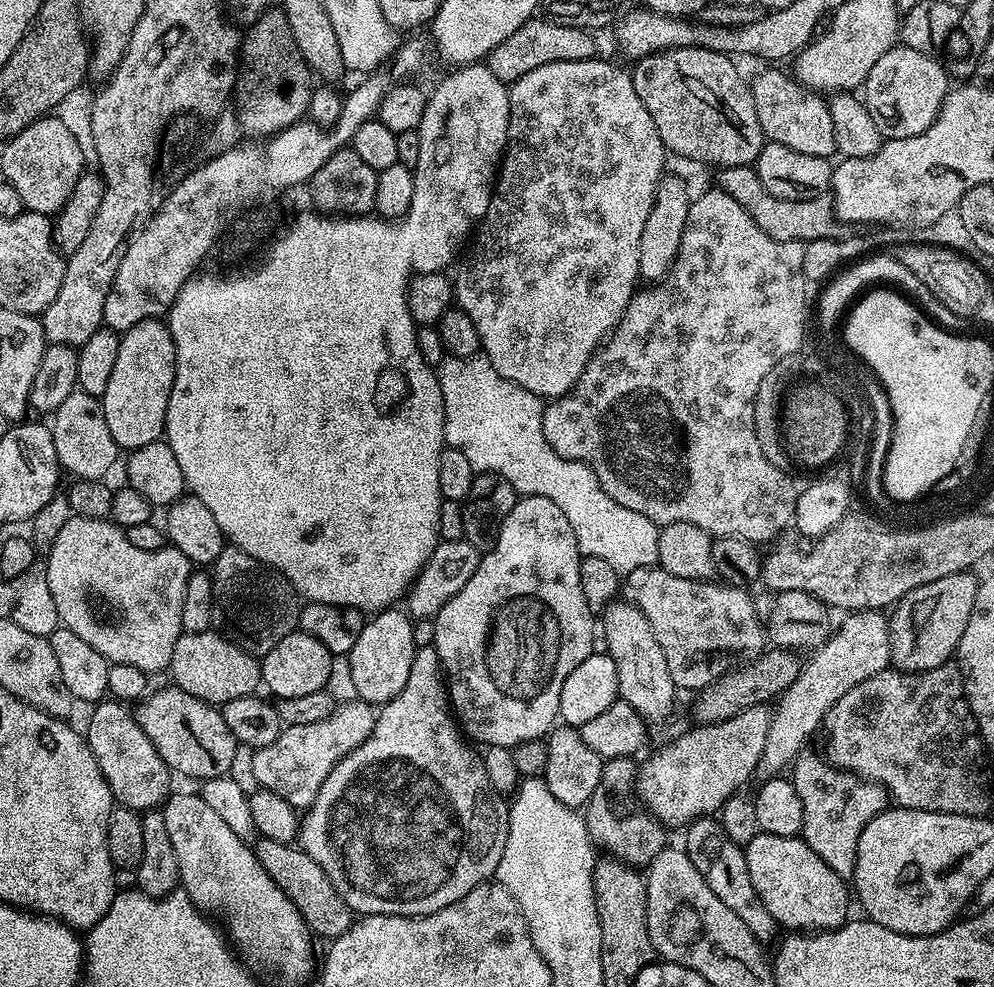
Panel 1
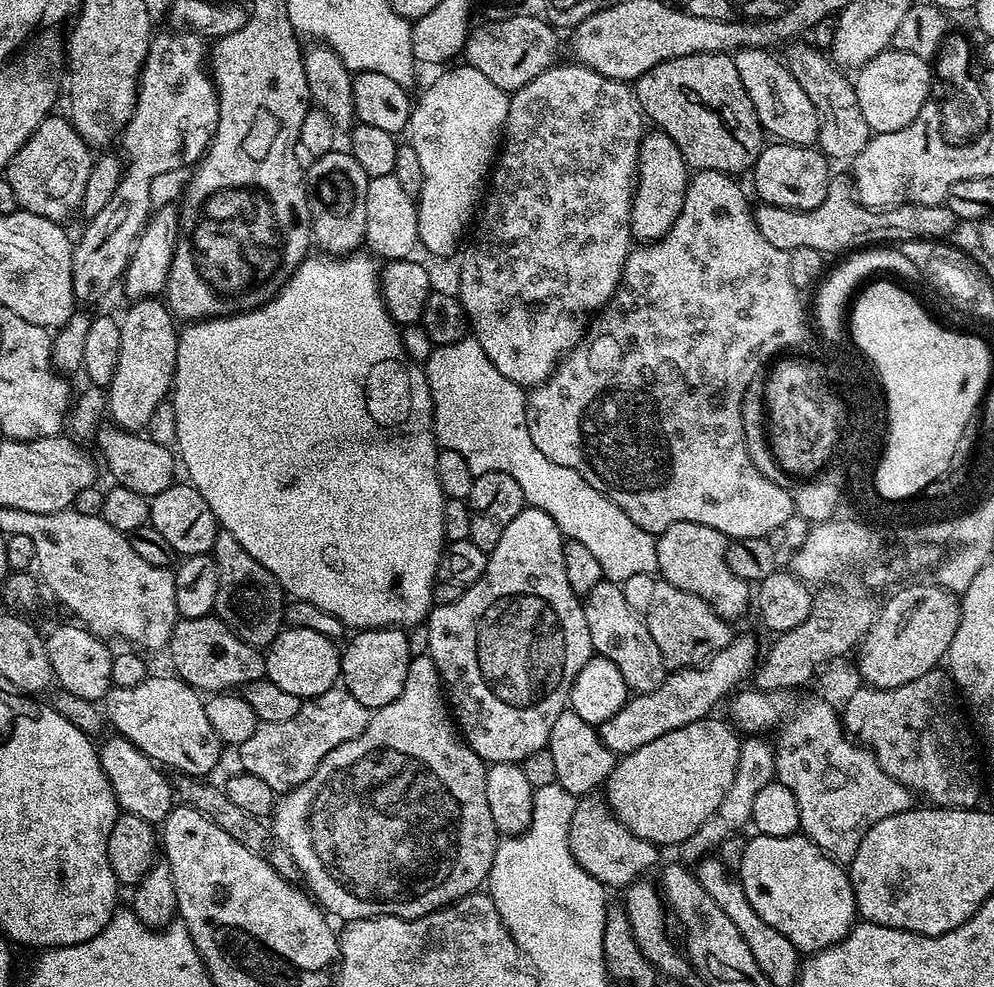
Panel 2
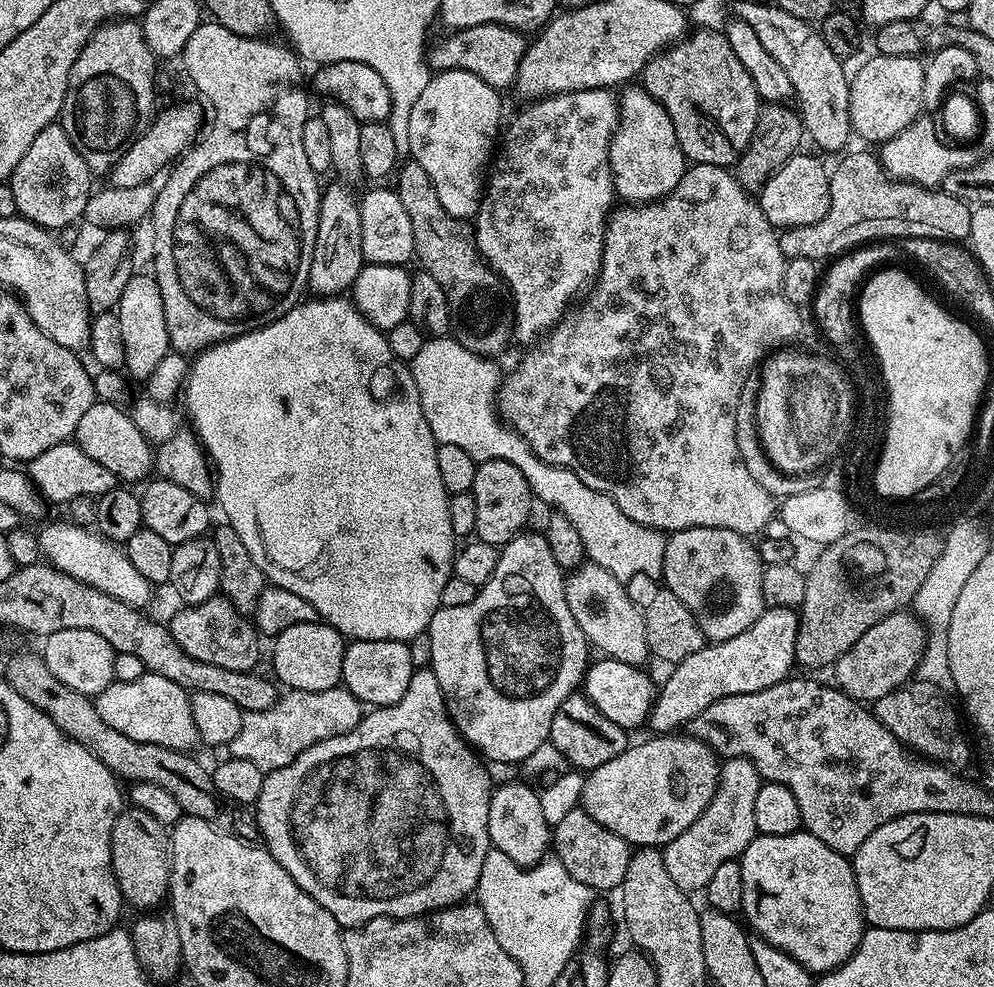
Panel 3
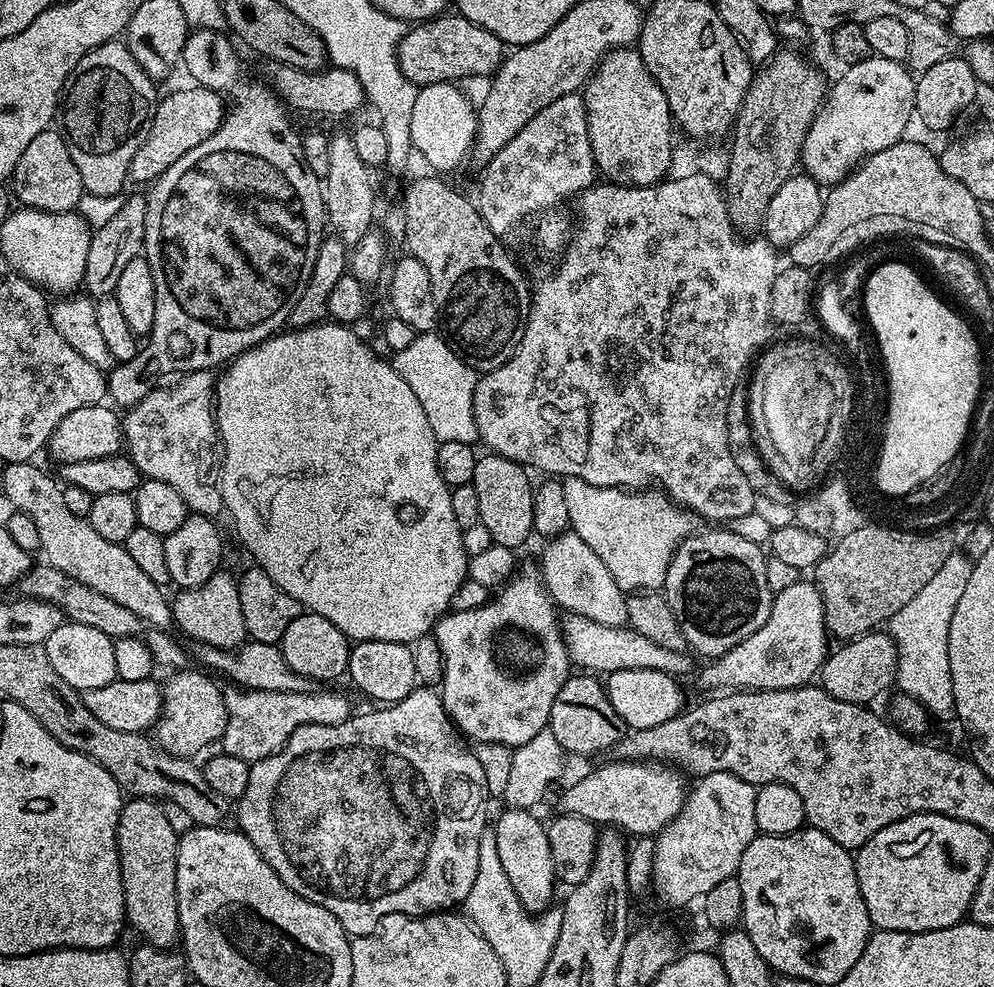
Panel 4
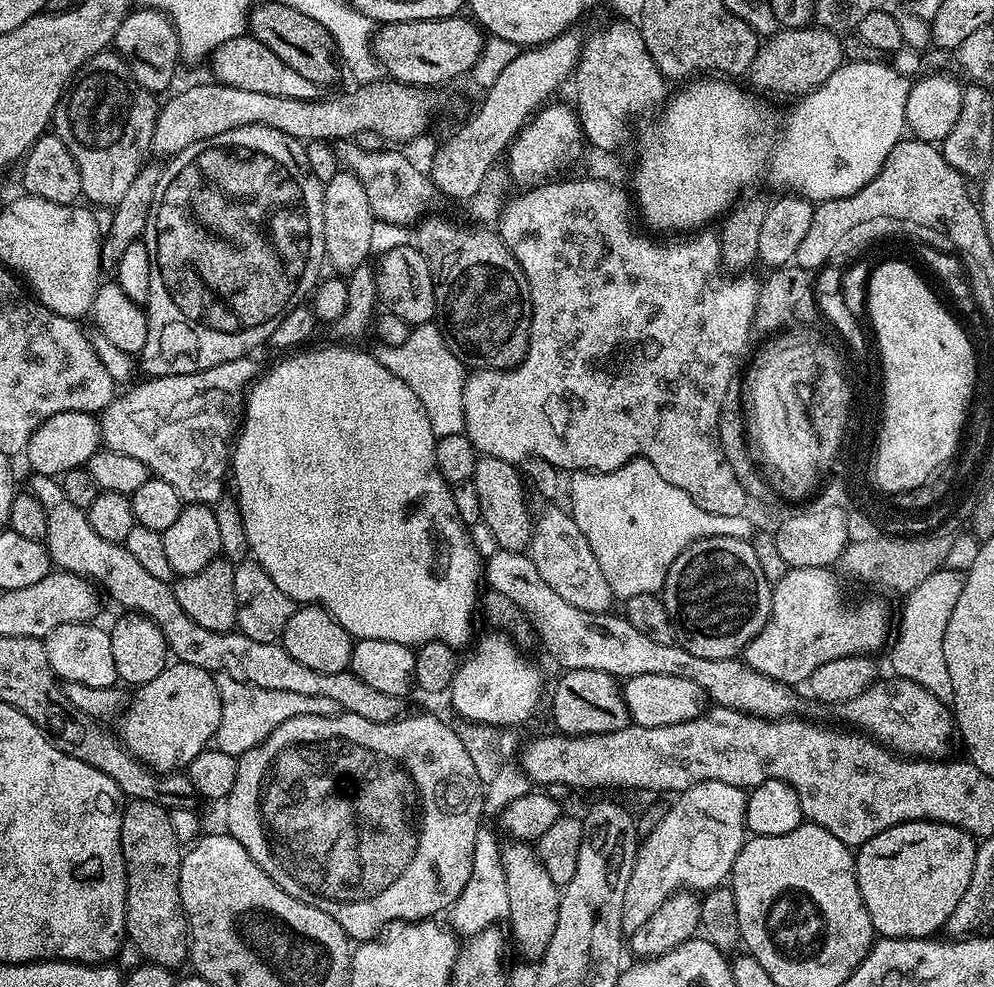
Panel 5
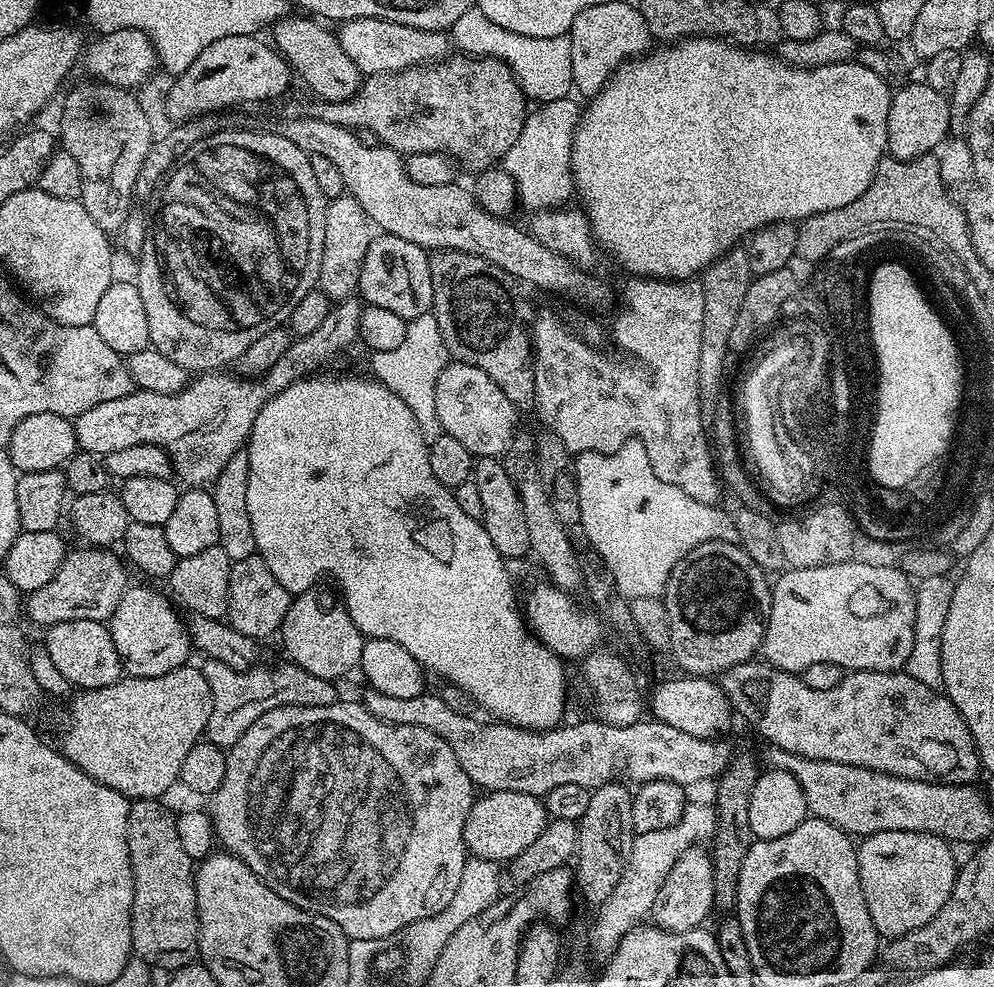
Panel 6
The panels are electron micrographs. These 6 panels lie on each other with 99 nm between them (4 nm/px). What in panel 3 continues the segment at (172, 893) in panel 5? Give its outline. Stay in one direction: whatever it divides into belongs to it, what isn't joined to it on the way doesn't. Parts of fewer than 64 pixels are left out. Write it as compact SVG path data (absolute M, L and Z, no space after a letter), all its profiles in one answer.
M128 806L114 822L110 858L114 878L118 882L121 901L136 910L152 910L165 903L169 895L168 884L172 880L170 832L165 824L157 822L146 810Z

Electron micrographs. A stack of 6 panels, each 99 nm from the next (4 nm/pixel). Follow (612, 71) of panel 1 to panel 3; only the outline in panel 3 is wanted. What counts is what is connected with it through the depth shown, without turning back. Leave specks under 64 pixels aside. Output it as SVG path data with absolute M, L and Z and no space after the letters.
M595 88L541 96L525 103L525 108L513 118L508 133L507 128L503 133L502 143L491 161L484 197L474 217L476 249L510 293L514 340L523 346L535 345L551 332L569 311L568 303L575 296L583 297L600 274L604 228L614 208L608 151L620 120L620 105L612 95L607 88Z

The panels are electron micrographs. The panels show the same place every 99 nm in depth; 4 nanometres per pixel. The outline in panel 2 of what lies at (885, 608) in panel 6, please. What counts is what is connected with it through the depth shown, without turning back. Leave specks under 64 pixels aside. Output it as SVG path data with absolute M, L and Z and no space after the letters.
M740 634L735 635L728 645L724 647L722 650L718 650L714 655L708 659L707 662L695 667L695 668L677 668L675 670L669 671L662 683L658 685L657 688L652 692L641 692L639 694L633 695L627 703L624 704L622 710L618 712L618 714L614 714L614 718L610 718L606 723L599 725L598 731L600 733L600 737L602 738L602 742L608 747L609 750L616 753L617 757L625 756L628 752L633 752L634 750L638 750L638 746L646 746L646 742L654 742L654 738L662 738L662 734L670 734L670 730L679 730L682 726L690 726L690 722L698 722L699 720L705 719L709 715L708 712L712 707L715 706L716 703L719 702L720 699L725 696L725 698L731 697L733 693L737 691L741 687L740 684L744 679L751 677L753 673L755 673L758 667L758 652L756 656L756 640L752 636L740 636Z

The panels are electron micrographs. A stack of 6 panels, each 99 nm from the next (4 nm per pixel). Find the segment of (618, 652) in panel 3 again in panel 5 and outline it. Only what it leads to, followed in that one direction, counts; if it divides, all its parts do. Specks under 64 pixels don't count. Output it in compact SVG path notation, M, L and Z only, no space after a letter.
M548 508L541 516L535 517L532 526L532 541L526 549L527 555L532 557L534 567L550 590L558 595L570 606L578 606L578 610L590 610L591 612L606 612L613 606L614 597L610 590L610 582L606 582L606 574L602 574L602 566L598 566L598 558L594 558L594 550L590 550L590 542L586 542L586 534L578 530L578 522L572 517L571 511L560 508Z

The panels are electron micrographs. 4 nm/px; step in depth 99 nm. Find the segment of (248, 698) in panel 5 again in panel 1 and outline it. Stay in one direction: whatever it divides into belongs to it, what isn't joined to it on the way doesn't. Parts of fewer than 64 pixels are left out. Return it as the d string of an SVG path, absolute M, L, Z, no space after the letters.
M351 699L346 701L345 704L337 703L333 707L332 713L318 722L309 722L307 726L285 727L278 734L278 738L274 738L274 742L270 742L270 746L255 749L251 753L252 776L257 780L255 783L261 788L286 798L286 802L290 802L290 806L297 810L306 810L312 805L322 782L326 782L330 770L334 770L334 766L342 758L346 758L346 754L350 754L358 746L362 746L362 742L366 742L366 738L374 730L377 709L365 700Z

